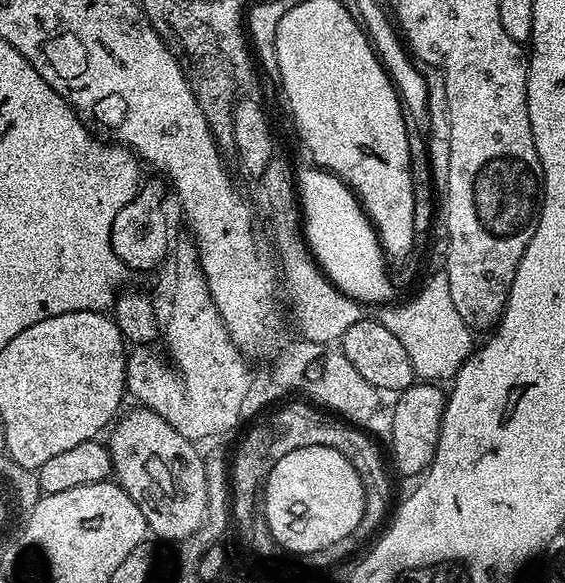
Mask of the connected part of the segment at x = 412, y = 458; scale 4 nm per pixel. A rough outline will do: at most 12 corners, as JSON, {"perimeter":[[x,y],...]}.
{"perimeter":[[418,380],[395,398],[394,466],[421,476],[436,456],[447,395]]}

